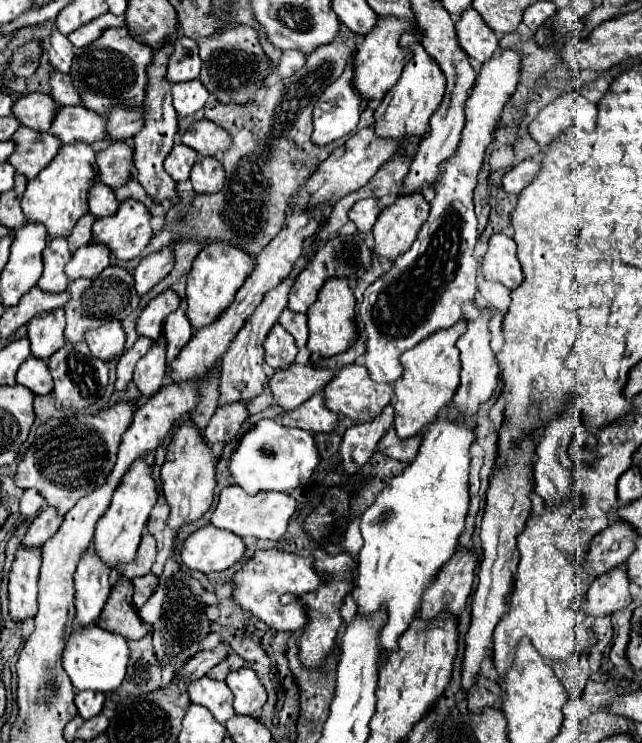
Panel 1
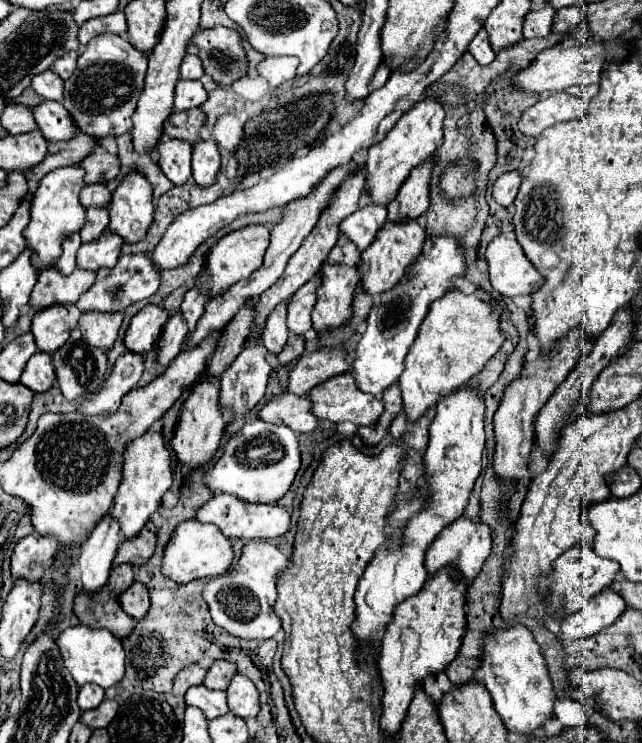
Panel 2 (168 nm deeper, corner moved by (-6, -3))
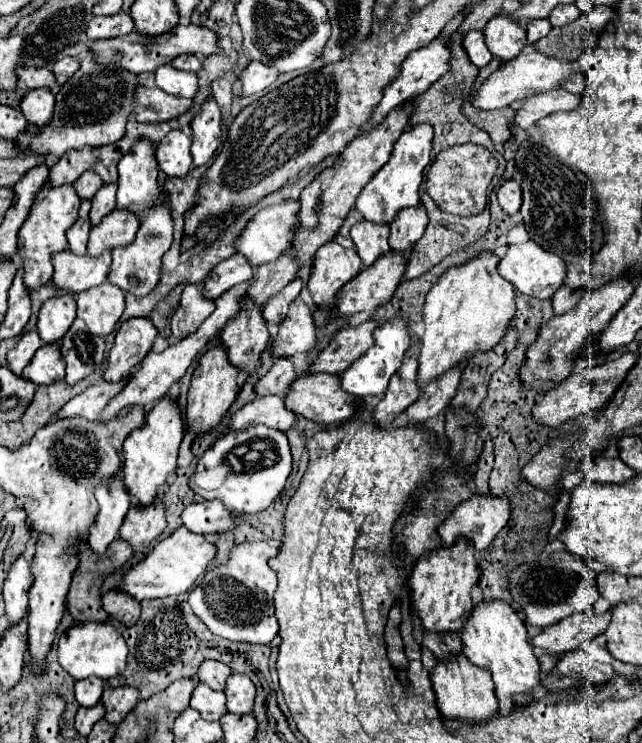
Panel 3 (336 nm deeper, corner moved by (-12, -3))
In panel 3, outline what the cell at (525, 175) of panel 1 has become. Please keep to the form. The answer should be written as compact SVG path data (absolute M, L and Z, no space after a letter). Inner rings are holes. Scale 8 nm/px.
M506 181L498 189L498 201L500 201L500 207L504 209L504 213L508 213L508 215L518 213L520 211L520 205L522 205L520 185L516 181Z

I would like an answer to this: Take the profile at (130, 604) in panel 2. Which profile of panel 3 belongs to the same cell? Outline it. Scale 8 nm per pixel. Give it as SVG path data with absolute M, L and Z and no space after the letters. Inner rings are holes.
M116 591L102 595L102 609L108 613L110 619L122 623L124 627L132 627L140 617L140 603Z

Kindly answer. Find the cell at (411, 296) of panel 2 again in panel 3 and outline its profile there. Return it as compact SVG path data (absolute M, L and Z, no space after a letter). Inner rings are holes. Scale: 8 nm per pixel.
M396 317L392 321L382 323L374 331L374 339L376 339L374 347L370 347L362 357L358 357L348 369L344 369L338 375L340 377L340 387L350 395L356 395L356 397L368 397L368 395L380 397L386 391L390 377L400 369L404 353L406 353L406 349L410 345L410 325L404 319Z

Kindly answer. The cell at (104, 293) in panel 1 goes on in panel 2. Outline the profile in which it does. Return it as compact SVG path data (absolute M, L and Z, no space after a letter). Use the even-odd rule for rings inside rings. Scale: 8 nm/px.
M120 255L114 269L100 269L96 273L94 285L86 293L82 293L76 307L82 313L86 311L98 311L98 313L124 311L128 305L154 295L158 291L158 285L160 285L160 273L154 269L154 263L146 255Z

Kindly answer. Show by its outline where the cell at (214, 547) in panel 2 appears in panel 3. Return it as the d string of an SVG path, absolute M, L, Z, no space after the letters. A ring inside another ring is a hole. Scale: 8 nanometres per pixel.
M178 527L170 537L158 541L156 547L140 563L132 565L124 573L122 583L114 587L114 591L128 593L136 601L186 593L194 585L194 581L206 571L206 567L212 563L214 557L216 557L214 543L206 541L204 535L196 535L184 527Z

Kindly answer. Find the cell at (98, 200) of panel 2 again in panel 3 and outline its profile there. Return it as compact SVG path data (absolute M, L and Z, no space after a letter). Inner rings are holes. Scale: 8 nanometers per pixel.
M86 171L86 173L82 173L82 175L78 177L78 181L74 181L72 187L76 189L76 195L78 195L80 199L92 199L94 193L102 187L102 181L100 181L100 177L96 177L96 173Z

